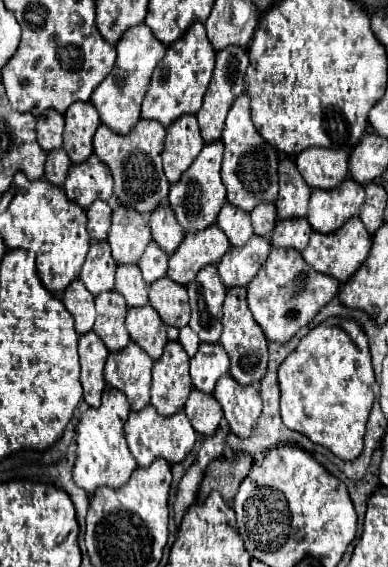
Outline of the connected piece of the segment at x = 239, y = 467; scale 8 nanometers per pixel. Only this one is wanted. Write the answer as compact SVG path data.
M246 453L234 455L234 459L216 459L206 467L206 475L200 485L198 501L202 503L212 491L218 491L226 501L232 501L242 479L252 467L252 457Z

